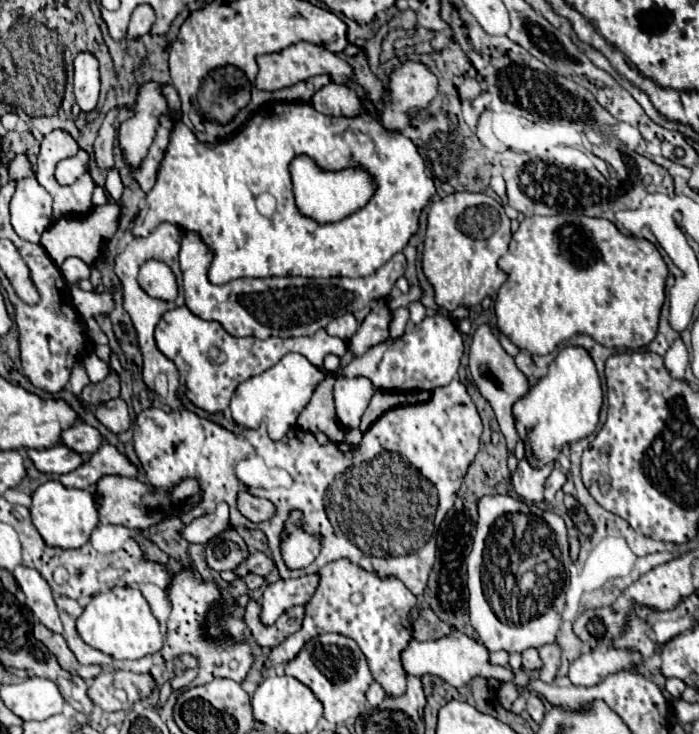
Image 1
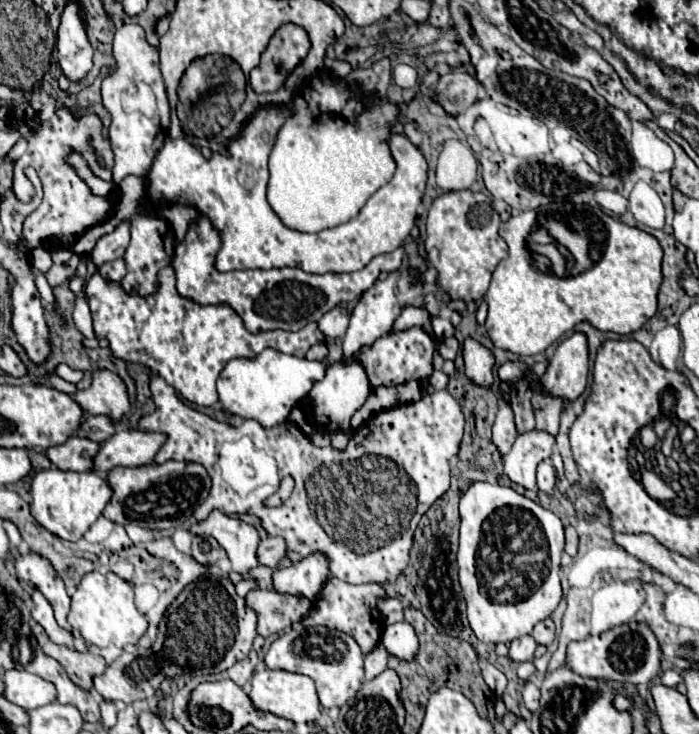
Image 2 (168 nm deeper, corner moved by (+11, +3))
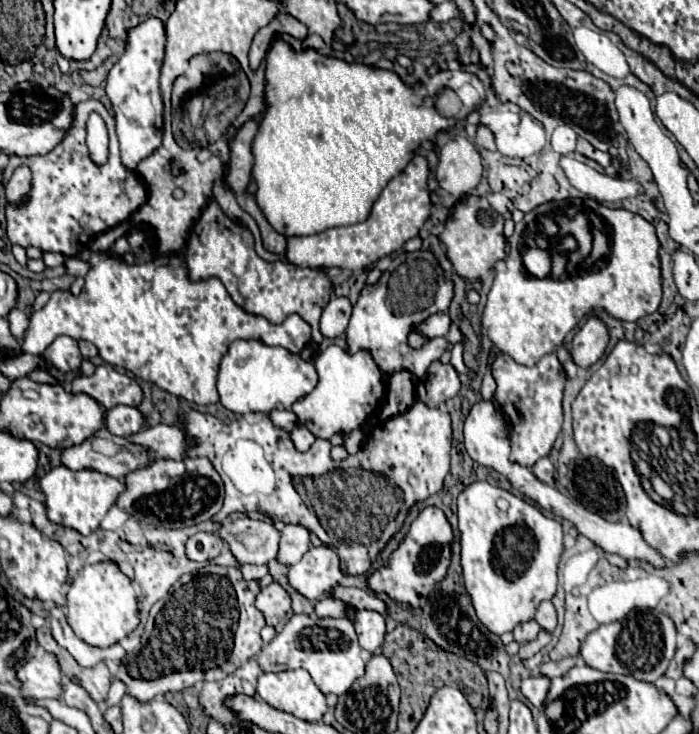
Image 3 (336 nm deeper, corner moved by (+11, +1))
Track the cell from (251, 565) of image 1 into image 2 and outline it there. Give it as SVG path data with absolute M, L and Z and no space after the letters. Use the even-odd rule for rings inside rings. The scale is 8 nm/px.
M264 537L260 541L258 557L260 557L260 565L266 565L266 567L280 565L284 561L284 557L286 557L284 539L280 539L280 537Z

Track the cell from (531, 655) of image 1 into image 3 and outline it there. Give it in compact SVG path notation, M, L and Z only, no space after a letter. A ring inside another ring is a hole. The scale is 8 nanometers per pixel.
M530 619L528 623L518 623L514 627L514 639L518 643L528 643L538 635L538 631L540 631L540 625L536 623L536 619Z

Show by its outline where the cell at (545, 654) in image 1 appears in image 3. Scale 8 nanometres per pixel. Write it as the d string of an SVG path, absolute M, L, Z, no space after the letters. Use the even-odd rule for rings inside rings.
M552 601L540 603L540 607L538 607L538 611L536 611L536 621L540 623L542 629L554 631L554 627L556 627L556 609L554 609Z

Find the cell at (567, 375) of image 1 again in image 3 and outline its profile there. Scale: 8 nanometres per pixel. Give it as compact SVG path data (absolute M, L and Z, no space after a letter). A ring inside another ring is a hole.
M596 315L590 317L570 343L574 363L582 369L588 369L592 363L596 363L604 355L608 341L610 341L608 327Z

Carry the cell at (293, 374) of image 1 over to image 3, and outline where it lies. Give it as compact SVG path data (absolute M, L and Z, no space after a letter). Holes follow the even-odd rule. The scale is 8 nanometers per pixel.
M236 339L220 361L218 393L220 403L234 413L268 413L272 409L290 409L294 401L308 395L318 383L316 369L310 361L290 353L284 347L270 347L258 339Z

